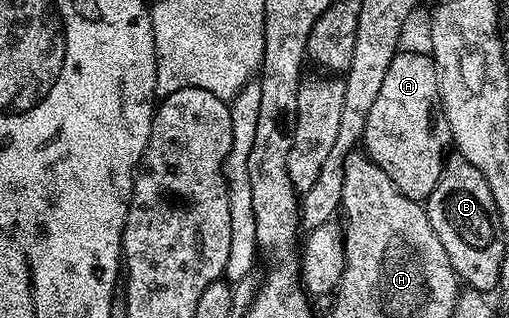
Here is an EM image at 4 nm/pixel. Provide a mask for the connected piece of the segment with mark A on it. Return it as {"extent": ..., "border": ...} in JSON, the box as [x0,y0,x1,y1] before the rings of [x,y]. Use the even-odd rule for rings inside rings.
{"extent":[362,52,450,202],"border":[[[397,52],[386,71],[386,79],[382,79],[382,91],[378,91],[378,99],[374,99],[374,108],[366,118],[362,149],[410,200],[423,202],[434,191],[444,169],[450,138],[440,102],[438,71],[427,52]]]}

